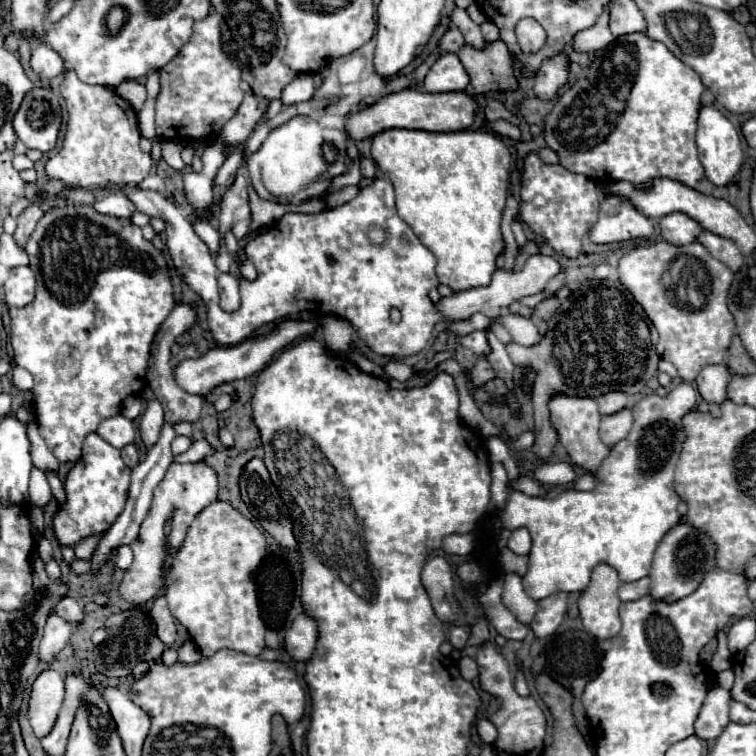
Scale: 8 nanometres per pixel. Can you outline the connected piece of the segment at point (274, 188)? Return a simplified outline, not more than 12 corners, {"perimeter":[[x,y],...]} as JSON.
{"perimeter":[[295,116],[249,158],[255,192],[299,204],[345,172],[347,132]]}

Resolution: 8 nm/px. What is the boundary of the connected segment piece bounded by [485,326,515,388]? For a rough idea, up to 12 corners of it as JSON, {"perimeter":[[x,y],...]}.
{"perimeter":[[485,328],[489,354],[485,360],[513,388],[515,366],[493,332]]}

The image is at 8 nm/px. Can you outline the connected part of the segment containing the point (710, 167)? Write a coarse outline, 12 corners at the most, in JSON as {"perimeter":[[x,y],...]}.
{"perimeter":[[701,106],[697,150],[705,176],[725,186],[741,168],[735,126]]}

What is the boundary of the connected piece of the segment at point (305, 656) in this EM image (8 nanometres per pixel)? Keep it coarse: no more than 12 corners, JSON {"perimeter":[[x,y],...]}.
{"perimeter":[[299,614],[285,634],[285,650],[307,662],[315,650],[317,624]]}

